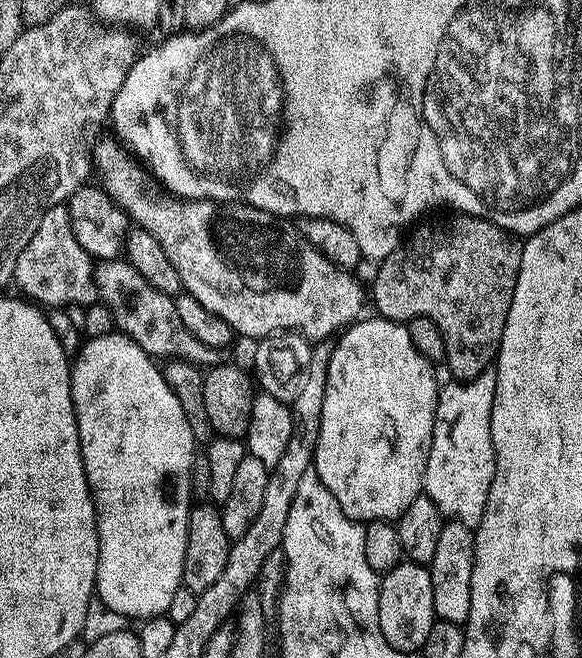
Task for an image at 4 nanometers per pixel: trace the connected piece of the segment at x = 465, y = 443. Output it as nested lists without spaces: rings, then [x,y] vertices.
[[[491,407],[485,412],[455,412],[451,408],[442,418],[444,428],[436,426],[434,430],[430,454],[426,462],[423,495],[432,500],[441,516],[462,522],[467,528],[472,527],[474,519],[480,519],[486,510],[486,498],[490,494],[490,486],[496,469],[494,442],[490,434],[491,413]]]

